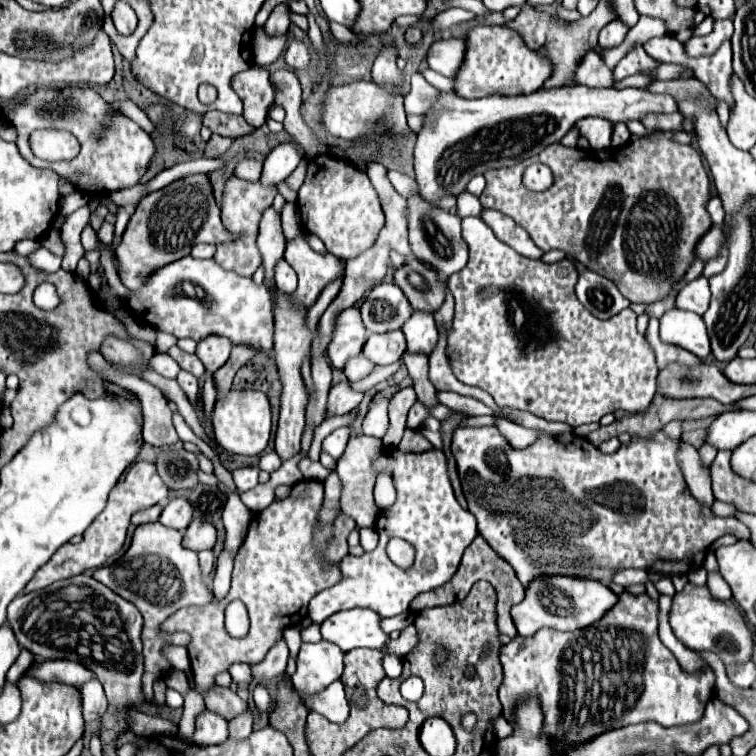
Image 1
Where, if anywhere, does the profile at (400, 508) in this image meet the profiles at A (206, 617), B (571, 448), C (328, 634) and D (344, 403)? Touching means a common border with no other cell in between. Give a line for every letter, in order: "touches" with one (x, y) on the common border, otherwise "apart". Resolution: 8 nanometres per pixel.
A: touches (330, 586)
B: touches (475, 520)
C: touches (352, 608)
D: apart

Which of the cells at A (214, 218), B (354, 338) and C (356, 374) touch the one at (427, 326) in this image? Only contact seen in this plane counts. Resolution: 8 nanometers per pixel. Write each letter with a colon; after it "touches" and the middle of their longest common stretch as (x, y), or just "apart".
A: apart
B: apart
C: apart

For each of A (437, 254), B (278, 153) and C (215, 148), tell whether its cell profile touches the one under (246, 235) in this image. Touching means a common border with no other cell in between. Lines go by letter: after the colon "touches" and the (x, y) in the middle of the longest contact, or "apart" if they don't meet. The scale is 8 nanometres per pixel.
A: apart
B: touches (266, 186)
C: apart

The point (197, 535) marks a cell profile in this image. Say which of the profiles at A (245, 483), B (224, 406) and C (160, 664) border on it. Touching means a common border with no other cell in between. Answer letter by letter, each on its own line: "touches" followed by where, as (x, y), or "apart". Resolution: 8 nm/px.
A: apart
B: apart
C: touches (186, 547)

